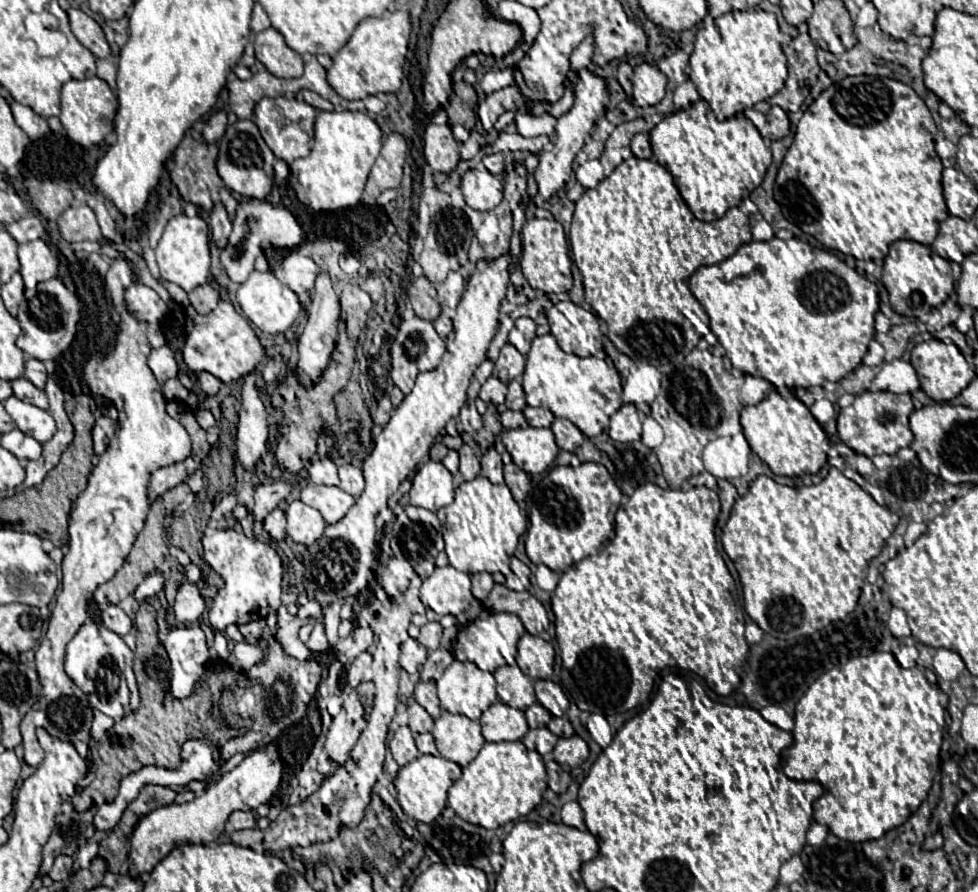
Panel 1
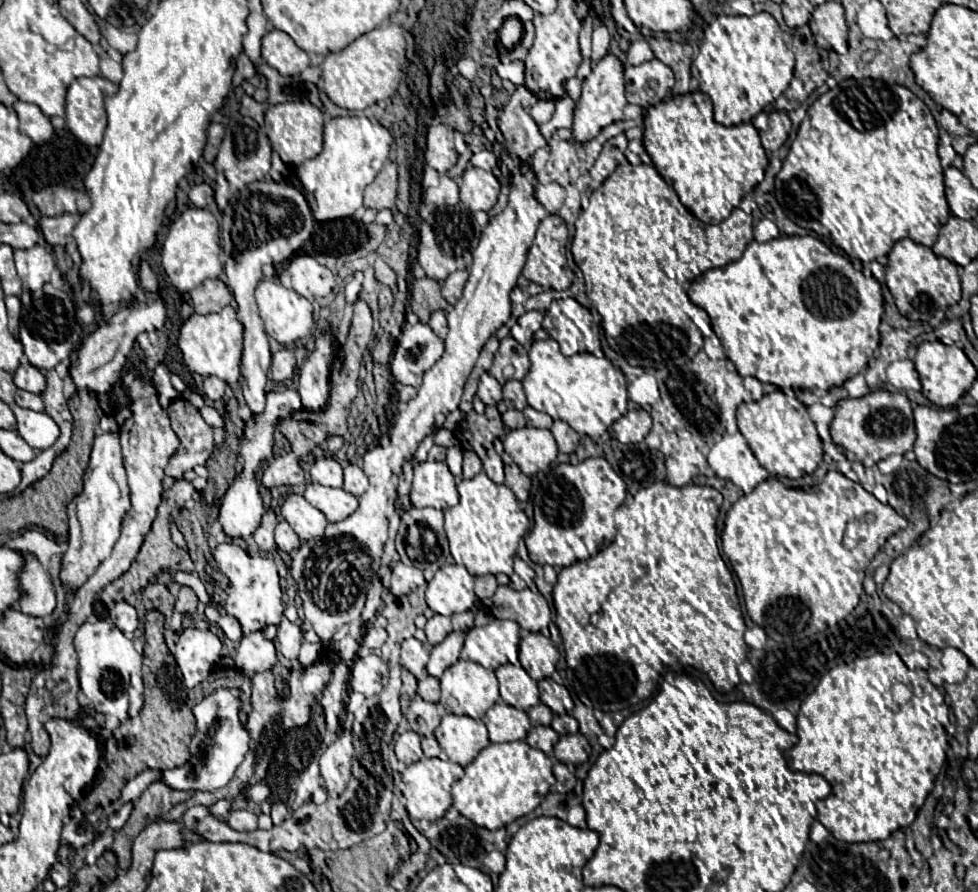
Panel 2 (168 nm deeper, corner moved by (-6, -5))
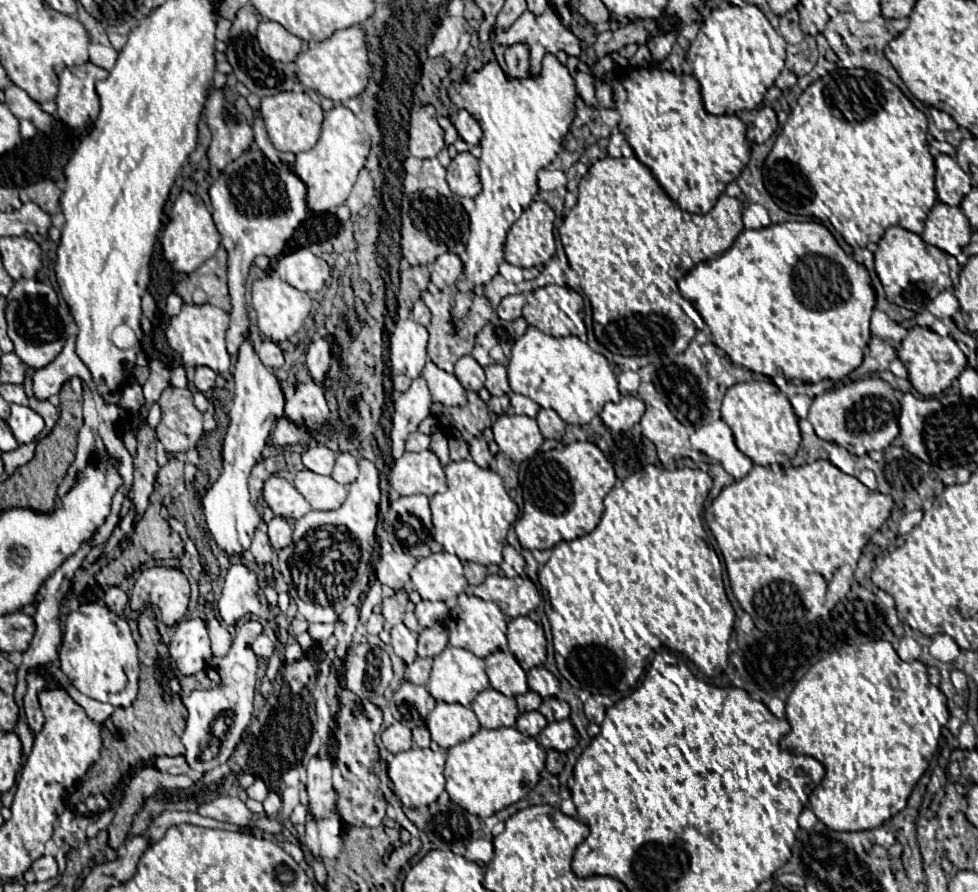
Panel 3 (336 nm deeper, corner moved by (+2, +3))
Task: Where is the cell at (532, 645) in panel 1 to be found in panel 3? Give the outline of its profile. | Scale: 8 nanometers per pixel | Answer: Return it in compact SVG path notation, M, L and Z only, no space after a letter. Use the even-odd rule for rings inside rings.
M517 617L507 623L508 647L511 653L527 667L543 665L545 663L545 645L547 639L543 635L543 627L529 617Z

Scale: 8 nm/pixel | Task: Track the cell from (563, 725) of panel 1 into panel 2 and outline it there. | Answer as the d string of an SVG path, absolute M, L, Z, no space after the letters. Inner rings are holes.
M567 713L563 715L555 714L553 716L553 721L551 721L551 727L553 727L559 735L579 732L579 724L577 720Z

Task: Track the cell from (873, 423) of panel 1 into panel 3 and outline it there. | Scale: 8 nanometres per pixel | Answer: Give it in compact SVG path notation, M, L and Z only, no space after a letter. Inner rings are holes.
M867 377L815 397L807 419L821 439L837 443L855 455L859 447L863 451L885 451L899 435L899 411L895 389L879 377Z

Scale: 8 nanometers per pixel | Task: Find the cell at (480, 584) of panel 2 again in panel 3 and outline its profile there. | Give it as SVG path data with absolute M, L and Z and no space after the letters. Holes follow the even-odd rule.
M465 563L465 577L469 585L479 585L487 577L487 569L479 563Z

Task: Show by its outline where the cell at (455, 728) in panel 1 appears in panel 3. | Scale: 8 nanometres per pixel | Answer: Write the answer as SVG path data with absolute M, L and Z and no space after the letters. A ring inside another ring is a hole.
M437 703L435 709L427 715L427 727L431 731L431 739L441 749L451 749L475 735L481 725L471 707L463 707L459 703Z

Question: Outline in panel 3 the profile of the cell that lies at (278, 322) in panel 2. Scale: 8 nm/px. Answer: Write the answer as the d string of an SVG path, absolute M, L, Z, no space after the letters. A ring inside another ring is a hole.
M263 277L263 279L253 281L251 297L253 297L253 309L257 313L257 327L261 329L265 337L269 337L275 343L291 337L297 329L301 329L303 321L307 319L311 311L311 297L307 293L275 277Z

